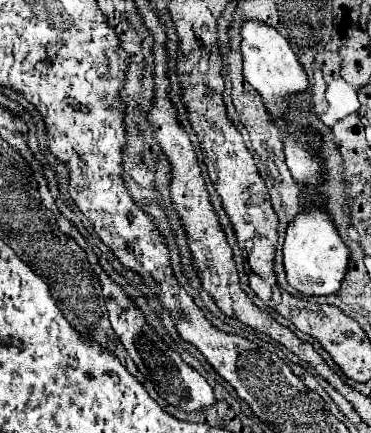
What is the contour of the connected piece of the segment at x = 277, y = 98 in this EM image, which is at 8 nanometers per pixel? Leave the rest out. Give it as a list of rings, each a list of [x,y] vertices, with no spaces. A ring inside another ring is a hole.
[[[247,21],[241,27],[241,51],[243,51],[243,75],[253,85],[253,89],[261,93],[269,117],[275,123],[279,119],[285,119],[289,109],[289,97],[305,93],[309,87],[309,77],[303,65],[299,63],[297,55],[289,47],[287,39],[265,23]]]

